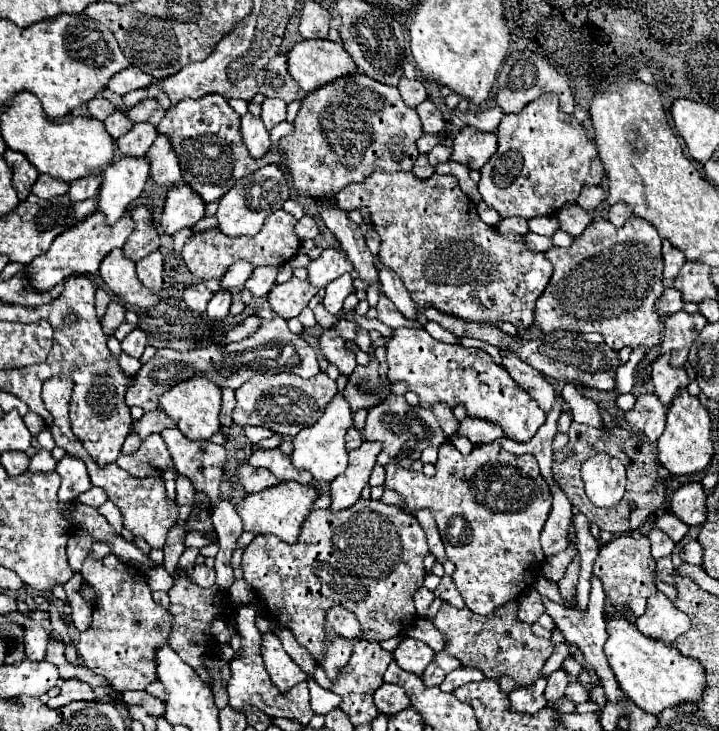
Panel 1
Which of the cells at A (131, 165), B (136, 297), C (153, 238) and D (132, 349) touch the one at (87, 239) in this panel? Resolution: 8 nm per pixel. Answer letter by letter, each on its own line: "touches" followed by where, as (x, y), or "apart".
A: touches (115, 222)
B: touches (105, 257)
C: touches (133, 228)
D: apart

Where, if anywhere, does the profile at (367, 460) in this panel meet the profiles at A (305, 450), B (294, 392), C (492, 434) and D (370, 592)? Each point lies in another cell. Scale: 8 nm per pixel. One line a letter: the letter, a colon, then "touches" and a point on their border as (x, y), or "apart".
A: touches (345, 468)
B: apart
C: apart
D: touches (345, 508)

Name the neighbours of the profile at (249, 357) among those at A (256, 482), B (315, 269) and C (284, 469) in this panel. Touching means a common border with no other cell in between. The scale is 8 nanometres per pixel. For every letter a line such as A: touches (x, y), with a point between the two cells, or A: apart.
A: apart
B: apart
C: apart

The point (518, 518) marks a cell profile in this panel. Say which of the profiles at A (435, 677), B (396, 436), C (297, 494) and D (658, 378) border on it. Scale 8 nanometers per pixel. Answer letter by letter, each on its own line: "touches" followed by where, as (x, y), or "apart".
A: apart
B: touches (398, 465)
C: apart
D: apart

